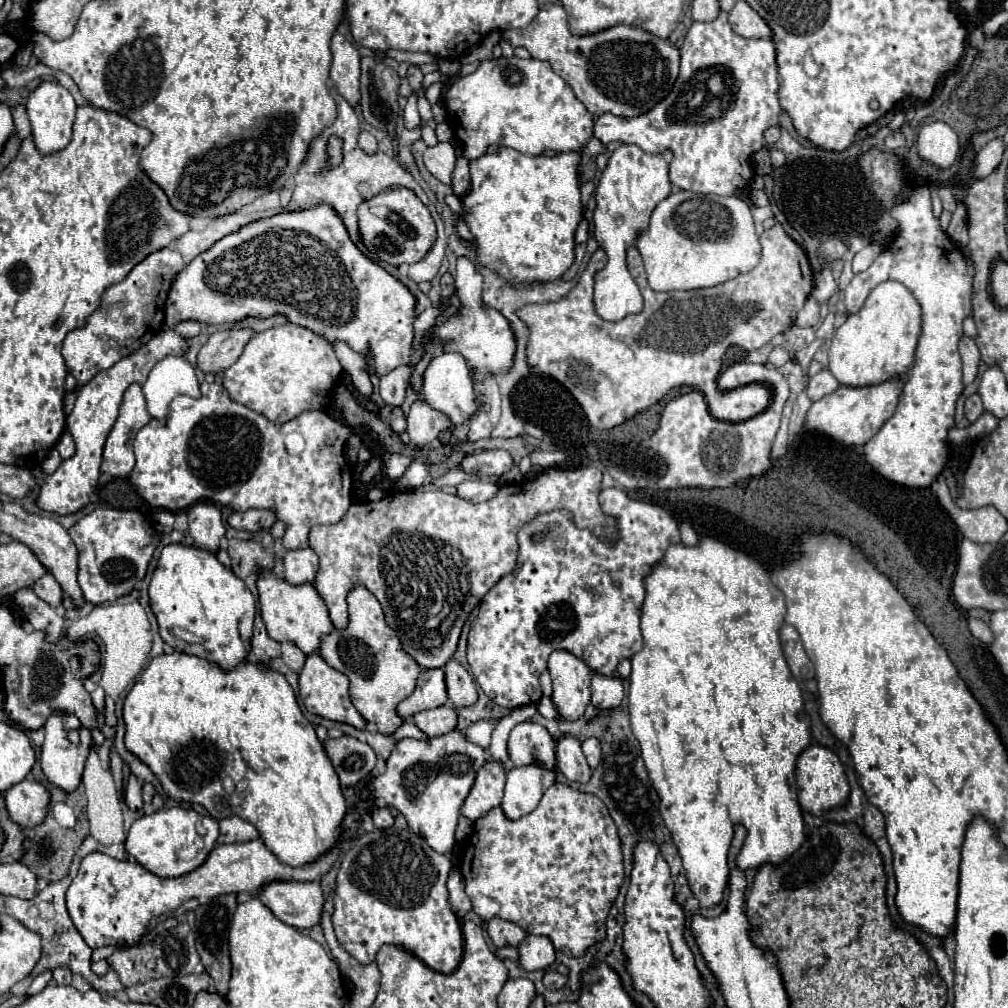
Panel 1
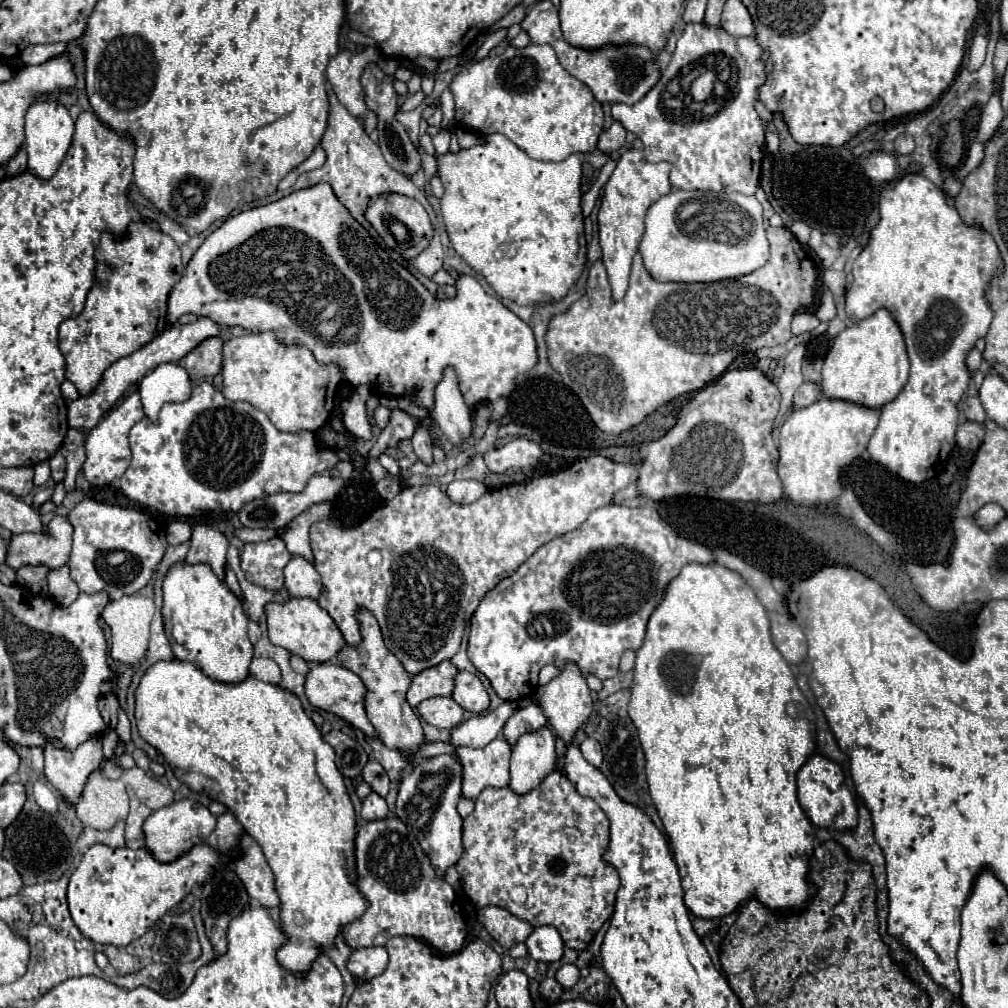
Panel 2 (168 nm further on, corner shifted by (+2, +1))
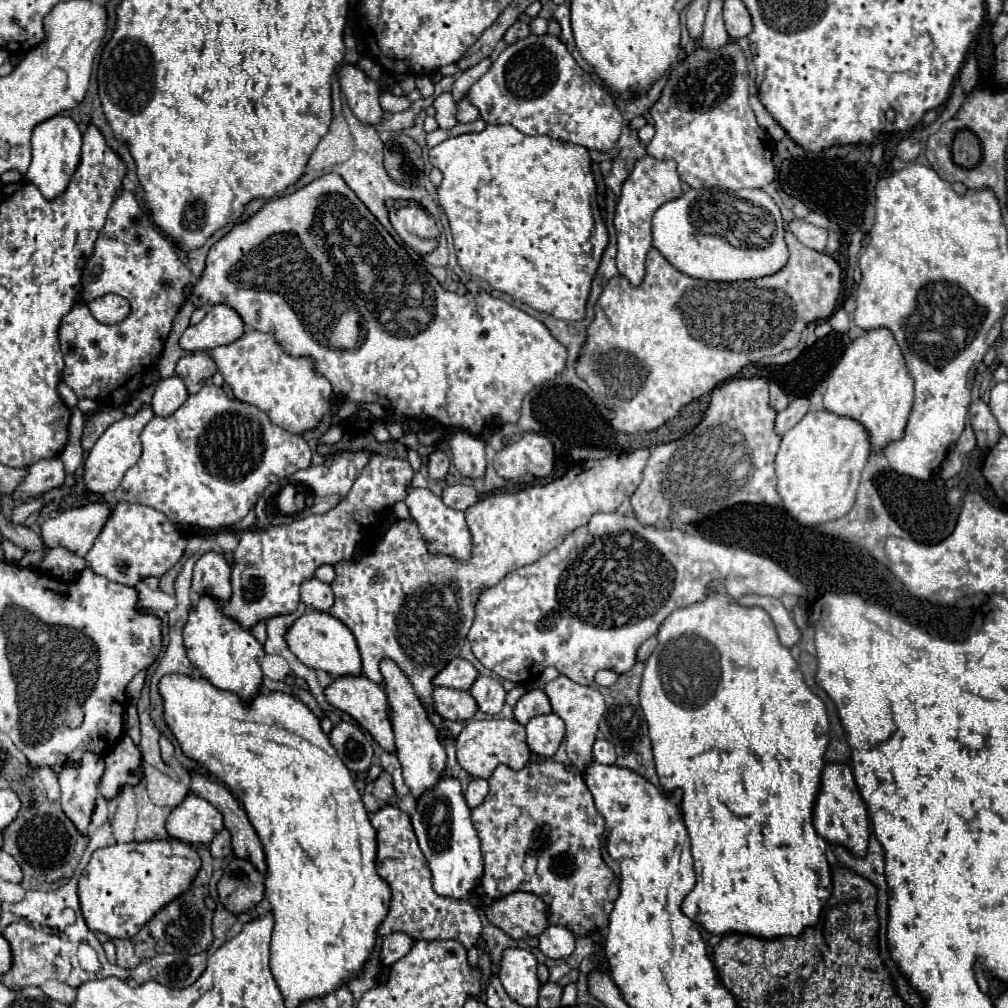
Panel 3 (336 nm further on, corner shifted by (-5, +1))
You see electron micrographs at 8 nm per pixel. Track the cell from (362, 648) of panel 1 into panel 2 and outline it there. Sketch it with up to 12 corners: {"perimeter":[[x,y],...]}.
{"perimeter":[[368,609],[362,643],[338,659],[364,681],[366,713],[388,749],[424,743],[406,701],[412,677]]}

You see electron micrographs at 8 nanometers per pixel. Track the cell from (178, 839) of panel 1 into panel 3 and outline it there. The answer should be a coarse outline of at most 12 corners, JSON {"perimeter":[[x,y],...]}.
{"perimeter":[[191,793],[167,817],[167,833],[209,845],[221,813]]}

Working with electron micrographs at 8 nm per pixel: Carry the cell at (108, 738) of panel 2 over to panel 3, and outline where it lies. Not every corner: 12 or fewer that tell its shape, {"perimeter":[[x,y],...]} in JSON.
{"perimeter":[[123,735],[105,755],[99,791],[111,799],[123,785],[137,785],[141,753]]}

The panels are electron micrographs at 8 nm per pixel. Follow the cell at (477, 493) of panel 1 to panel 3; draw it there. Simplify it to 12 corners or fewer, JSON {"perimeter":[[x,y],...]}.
{"perimeter":[[455,483],[441,497],[451,509],[465,511],[479,501],[473,485]]}

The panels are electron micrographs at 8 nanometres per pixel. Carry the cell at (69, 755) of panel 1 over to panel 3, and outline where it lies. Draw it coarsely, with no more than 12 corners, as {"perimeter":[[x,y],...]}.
{"perimeter":[[85,753],[59,771],[65,815],[87,833],[103,757]]}

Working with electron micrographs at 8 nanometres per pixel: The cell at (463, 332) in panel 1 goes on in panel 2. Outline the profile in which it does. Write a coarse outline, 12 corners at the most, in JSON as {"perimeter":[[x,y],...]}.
{"perimeter":[[328,183],[232,215],[168,297],[432,411],[508,397],[532,329],[436,299]]}

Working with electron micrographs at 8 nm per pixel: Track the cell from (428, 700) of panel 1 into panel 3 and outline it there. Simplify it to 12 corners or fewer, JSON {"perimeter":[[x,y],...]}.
{"perimeter":[[457,657],[435,675],[433,687],[465,691],[477,669]]}

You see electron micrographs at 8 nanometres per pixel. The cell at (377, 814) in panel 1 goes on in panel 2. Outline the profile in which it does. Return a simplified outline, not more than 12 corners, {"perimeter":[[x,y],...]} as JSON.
{"perimeter":[[370,793],[362,799],[364,821],[390,815],[384,797]]}

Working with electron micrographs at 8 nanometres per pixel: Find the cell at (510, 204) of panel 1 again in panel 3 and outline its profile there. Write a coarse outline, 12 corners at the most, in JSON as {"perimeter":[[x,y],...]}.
{"perimeter":[[511,125],[429,151],[457,261],[583,319],[609,243],[587,149]]}

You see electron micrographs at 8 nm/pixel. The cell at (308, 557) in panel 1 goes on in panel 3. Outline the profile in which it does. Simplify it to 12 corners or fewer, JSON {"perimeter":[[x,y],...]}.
{"perimeter":[[317,577],[299,587],[301,601],[317,611],[329,611],[331,587]]}

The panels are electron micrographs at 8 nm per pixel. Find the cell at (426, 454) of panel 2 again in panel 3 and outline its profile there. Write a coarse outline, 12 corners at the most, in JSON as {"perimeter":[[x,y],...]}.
{"perimeter":[[441,449],[427,457],[429,477],[439,481],[449,471],[449,457]]}

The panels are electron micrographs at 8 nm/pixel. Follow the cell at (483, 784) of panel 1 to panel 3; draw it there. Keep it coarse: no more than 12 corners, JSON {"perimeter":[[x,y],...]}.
{"perimeter":[[513,719],[465,725],[457,761],[473,779],[529,763],[525,727]]}

